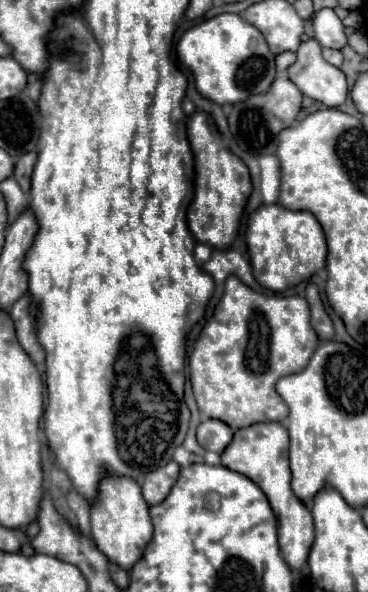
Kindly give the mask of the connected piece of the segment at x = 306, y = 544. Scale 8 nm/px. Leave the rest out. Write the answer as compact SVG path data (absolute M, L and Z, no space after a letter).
M280 422L254 424L234 432L234 438L222 454L222 466L244 474L266 494L276 518L278 518L278 542L286 564L292 570L300 570L308 562L310 546L314 542L314 522L310 510L294 496L290 488L290 466L288 466L288 430Z

